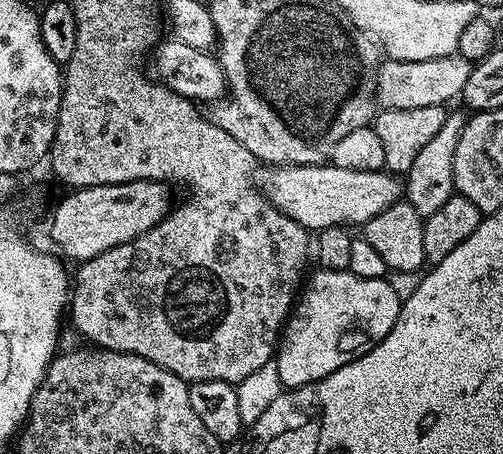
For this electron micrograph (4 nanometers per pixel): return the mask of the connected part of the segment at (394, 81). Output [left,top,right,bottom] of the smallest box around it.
[377,54,474,109]

